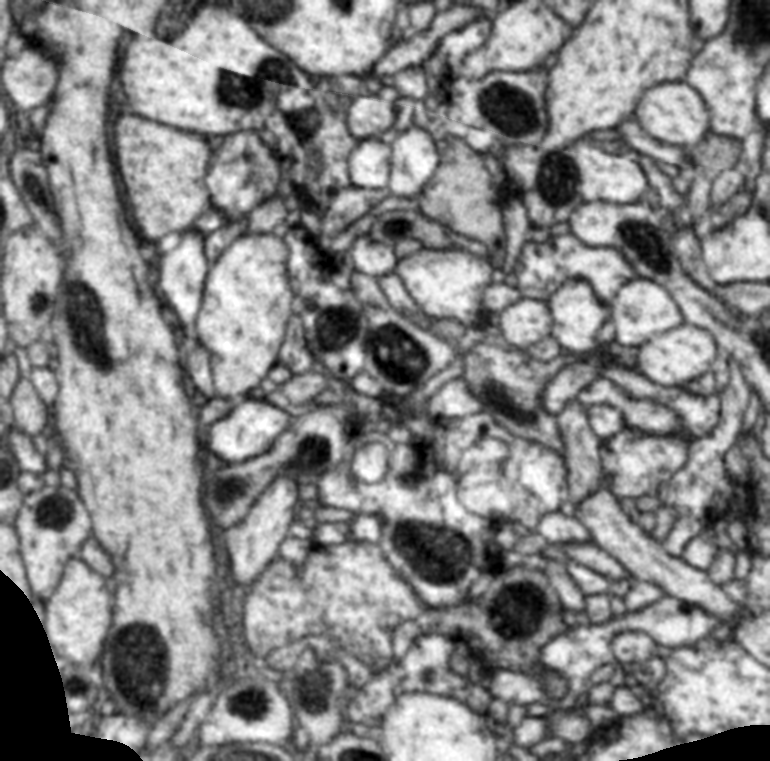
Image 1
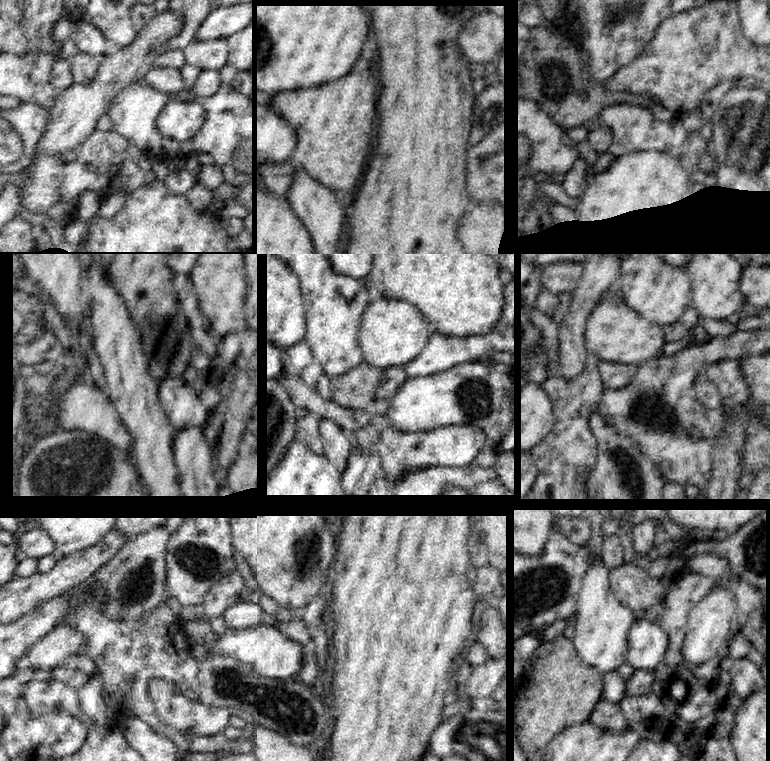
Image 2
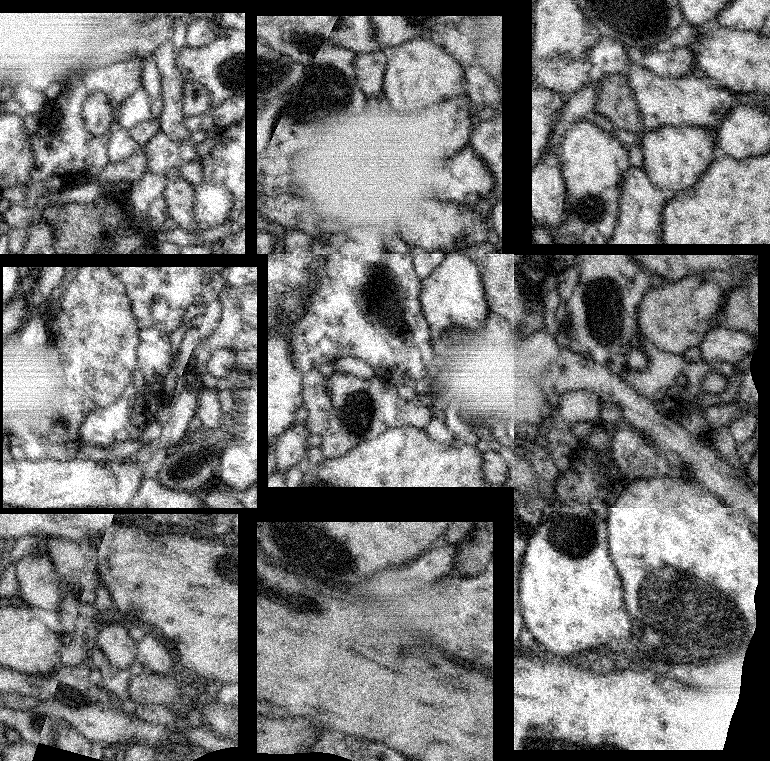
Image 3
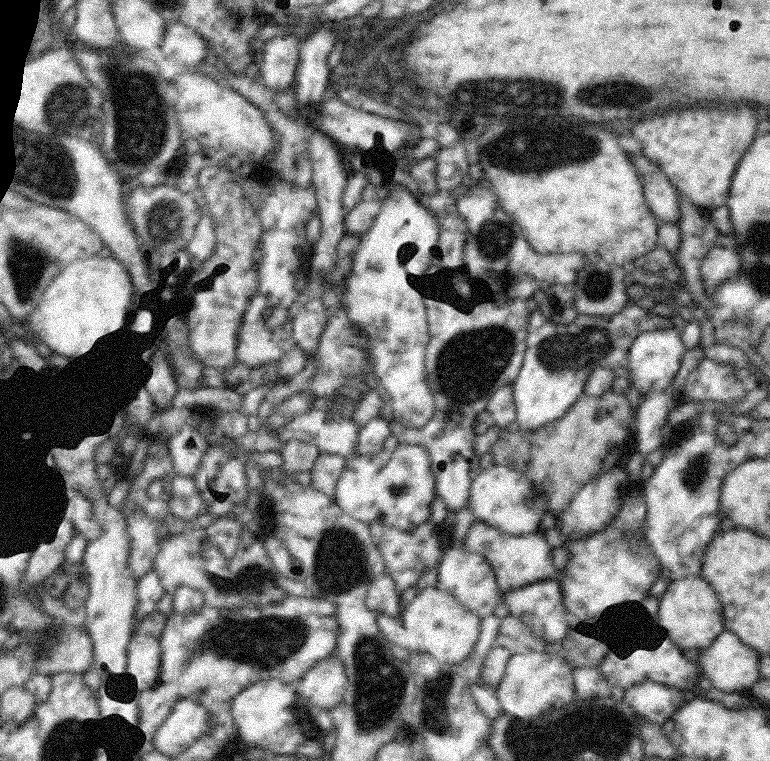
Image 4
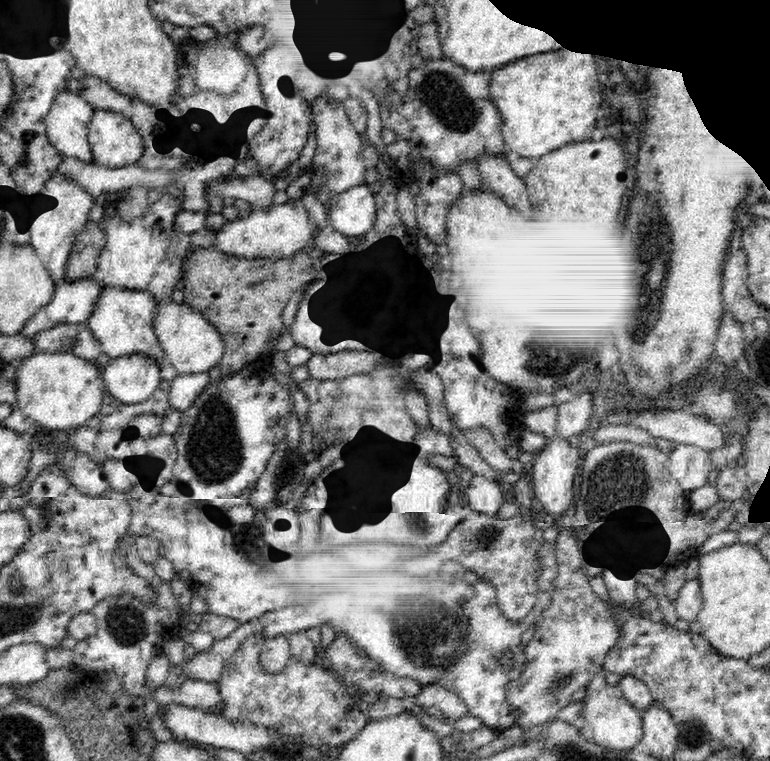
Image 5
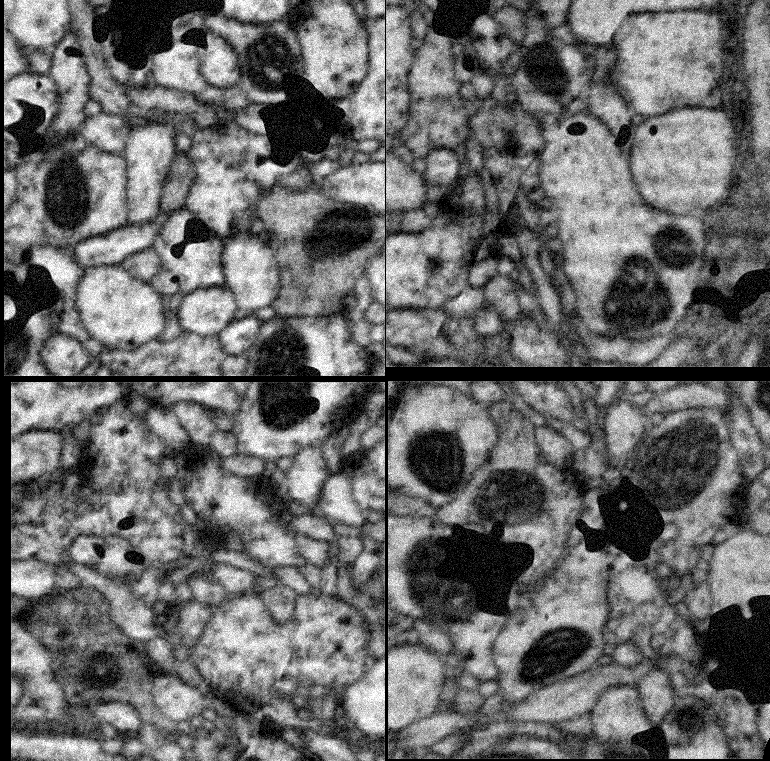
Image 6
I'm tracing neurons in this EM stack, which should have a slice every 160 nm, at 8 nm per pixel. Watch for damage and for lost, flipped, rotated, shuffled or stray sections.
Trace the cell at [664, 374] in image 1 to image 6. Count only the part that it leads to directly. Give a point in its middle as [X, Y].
[124, 313]

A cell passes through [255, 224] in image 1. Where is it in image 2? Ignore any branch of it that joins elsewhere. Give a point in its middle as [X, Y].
[746, 677]

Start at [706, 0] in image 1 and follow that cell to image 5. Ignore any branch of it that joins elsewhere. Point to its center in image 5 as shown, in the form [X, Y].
[68, 122]

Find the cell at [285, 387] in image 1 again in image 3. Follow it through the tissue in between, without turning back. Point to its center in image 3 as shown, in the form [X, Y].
[289, 449]

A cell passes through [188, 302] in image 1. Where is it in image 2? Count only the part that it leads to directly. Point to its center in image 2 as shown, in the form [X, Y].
[321, 210]

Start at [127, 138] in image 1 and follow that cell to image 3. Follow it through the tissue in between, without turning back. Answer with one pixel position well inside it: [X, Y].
[467, 617]

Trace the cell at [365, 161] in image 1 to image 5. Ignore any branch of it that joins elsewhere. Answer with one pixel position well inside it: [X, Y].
[354, 212]

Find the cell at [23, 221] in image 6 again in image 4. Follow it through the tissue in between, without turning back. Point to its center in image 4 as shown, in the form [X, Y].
[531, 682]

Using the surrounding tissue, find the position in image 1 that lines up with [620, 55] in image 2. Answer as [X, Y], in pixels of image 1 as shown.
[440, 592]

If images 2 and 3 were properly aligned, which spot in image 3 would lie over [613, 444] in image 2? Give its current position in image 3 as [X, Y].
[292, 67]

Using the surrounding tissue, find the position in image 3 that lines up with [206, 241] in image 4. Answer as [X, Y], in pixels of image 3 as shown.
[68, 372]

